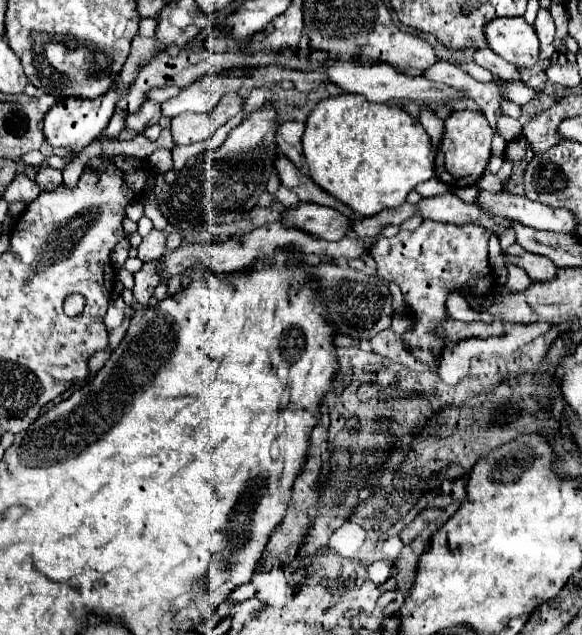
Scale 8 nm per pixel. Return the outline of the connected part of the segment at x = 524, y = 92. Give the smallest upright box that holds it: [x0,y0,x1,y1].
[499,81,541,105]

